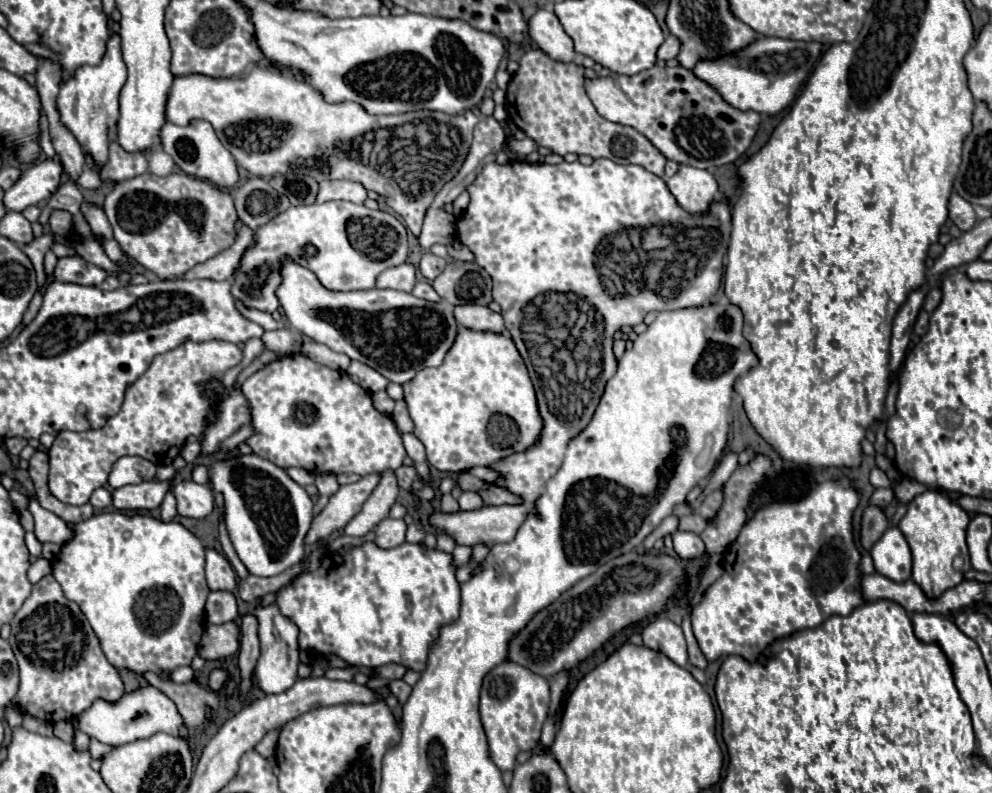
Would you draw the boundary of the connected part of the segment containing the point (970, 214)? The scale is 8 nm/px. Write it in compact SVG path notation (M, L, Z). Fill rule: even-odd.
M952 192L950 196L950 218L952 222L960 228L960 230L970 230L976 224L976 214L972 210L972 206L956 192Z

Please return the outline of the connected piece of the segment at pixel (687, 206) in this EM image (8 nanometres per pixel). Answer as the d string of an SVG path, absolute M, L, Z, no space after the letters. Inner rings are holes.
M680 164L678 172L666 180L680 206L692 214L702 214L718 192L718 184L708 170Z

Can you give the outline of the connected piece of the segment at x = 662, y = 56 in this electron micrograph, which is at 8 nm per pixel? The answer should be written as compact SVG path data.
M668 36L668 38L662 42L662 46L658 48L658 60L660 60L660 62L666 62L666 60L674 58L676 52L678 52L678 48L680 48L680 42L678 42L674 36Z

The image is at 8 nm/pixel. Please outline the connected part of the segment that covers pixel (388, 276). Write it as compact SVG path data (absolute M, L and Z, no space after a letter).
M408 262L384 270L376 280L376 288L392 288L402 292L412 292L414 284L416 284L416 268L414 264Z

